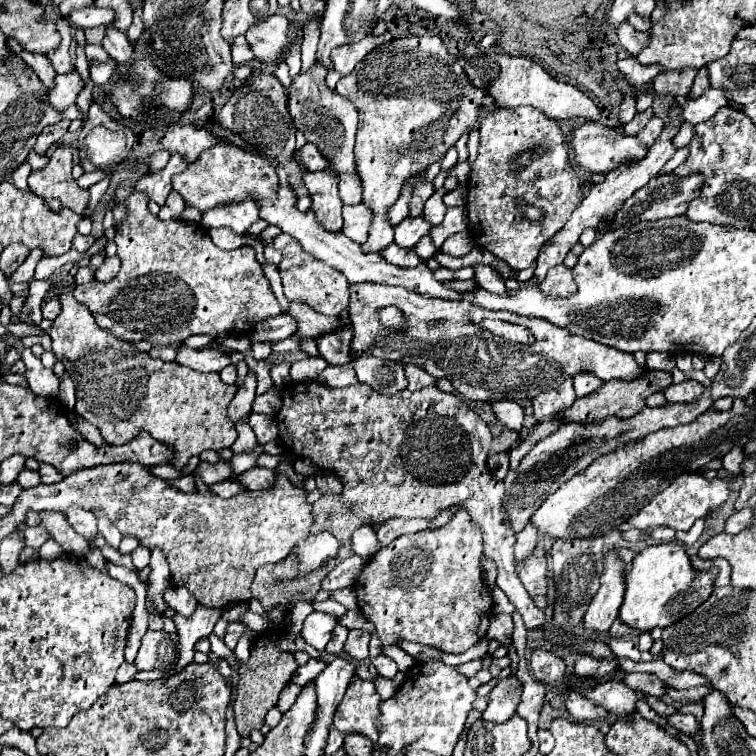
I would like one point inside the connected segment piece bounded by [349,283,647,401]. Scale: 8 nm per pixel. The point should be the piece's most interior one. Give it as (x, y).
(482, 367)

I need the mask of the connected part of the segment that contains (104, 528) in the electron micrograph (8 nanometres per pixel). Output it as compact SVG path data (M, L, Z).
M93 511L95 517L97 517L97 527L99 527L99 533L105 537L105 541L113 547L119 547L119 541L121 541L121 533L119 529L113 525L113 521L103 513L103 511Z

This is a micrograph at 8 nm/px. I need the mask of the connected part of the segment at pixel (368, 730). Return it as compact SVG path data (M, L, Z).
M353 677L349 681L347 693L337 707L335 719L331 729L337 729L341 733L363 733L371 741L377 739L377 707L379 707L379 693L375 691L373 681L363 681L359 677Z

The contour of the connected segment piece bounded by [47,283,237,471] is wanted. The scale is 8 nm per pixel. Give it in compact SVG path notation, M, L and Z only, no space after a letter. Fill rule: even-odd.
M63 283L61 295L61 313L47 329L53 339L53 353L65 365L71 381L75 383L75 411L95 425L107 443L125 445L135 439L141 431L147 431L155 441L165 443L174 449L174 458L169 463L177 471L183 471L193 455L201 455L207 449L219 451L223 447L231 447L237 439L237 431L233 421L227 417L227 407L233 395L237 393L237 385L225 385L219 379L219 373L197 373L179 363L165 363L161 359L153 359L147 353L131 353L131 343L115 337L113 333L101 329L83 303L73 297L73 287ZM129 351L127 357L121 353Z

